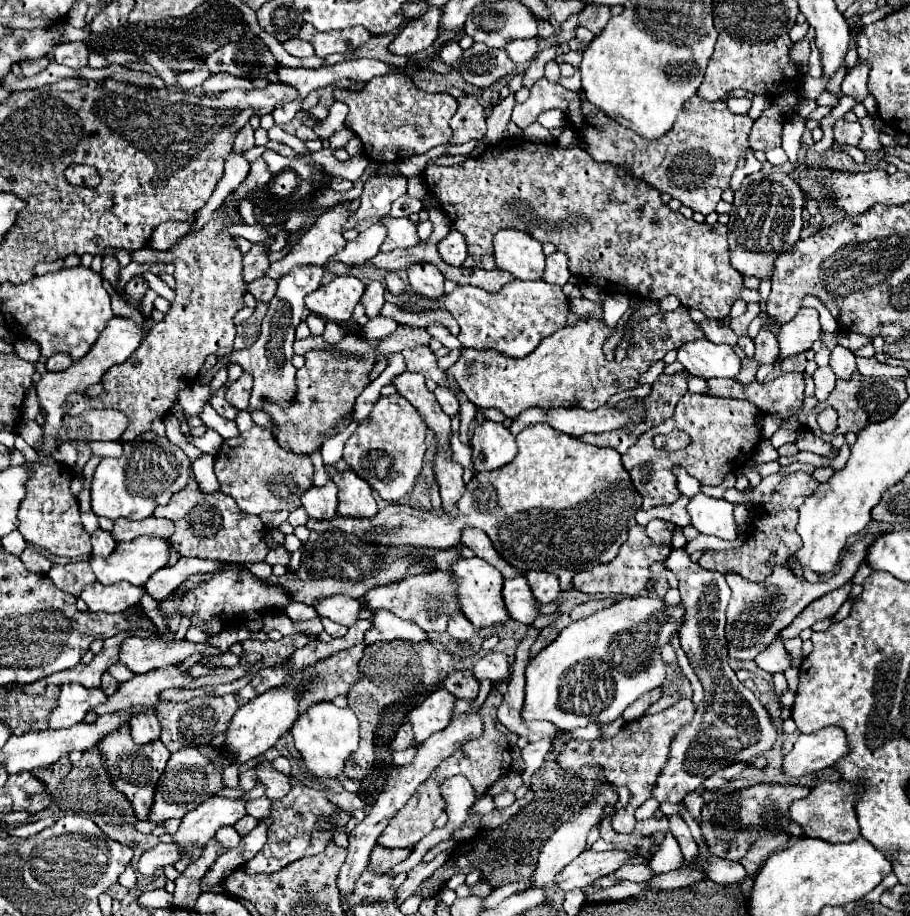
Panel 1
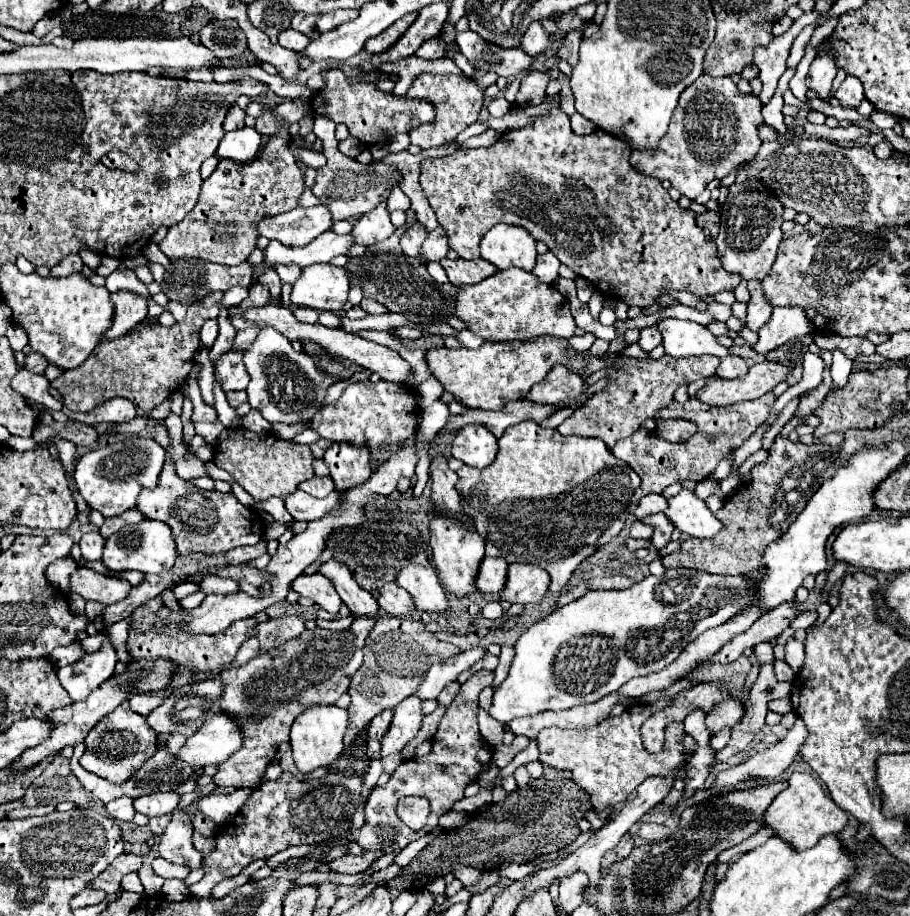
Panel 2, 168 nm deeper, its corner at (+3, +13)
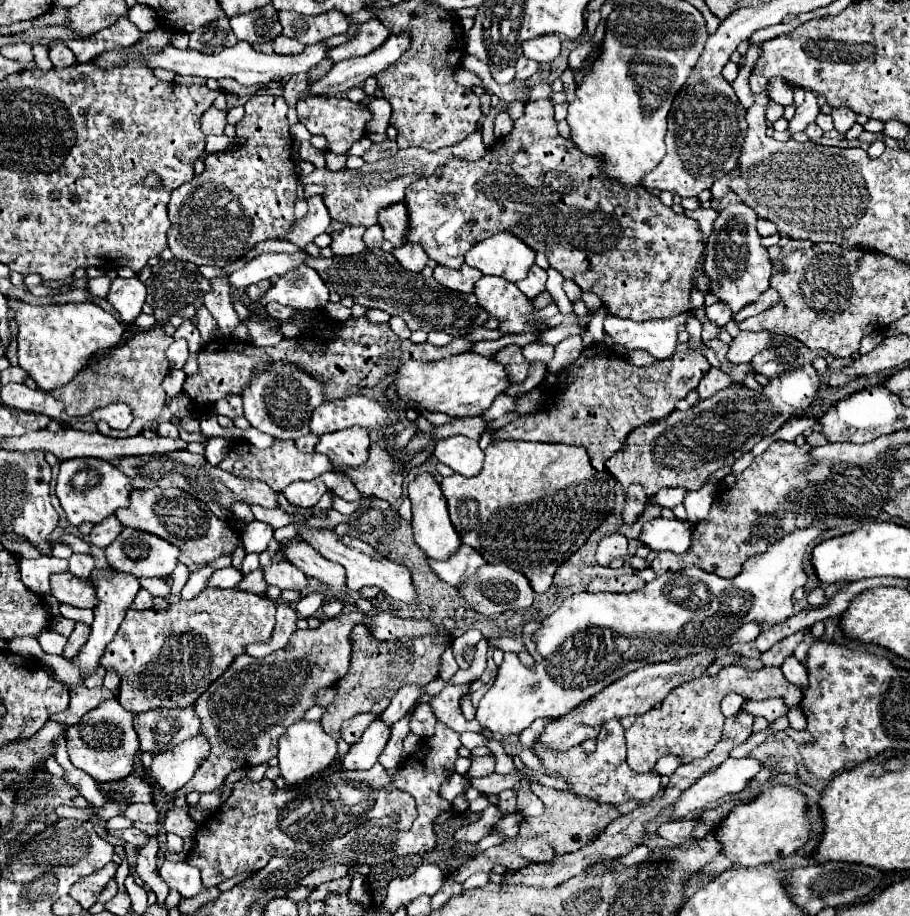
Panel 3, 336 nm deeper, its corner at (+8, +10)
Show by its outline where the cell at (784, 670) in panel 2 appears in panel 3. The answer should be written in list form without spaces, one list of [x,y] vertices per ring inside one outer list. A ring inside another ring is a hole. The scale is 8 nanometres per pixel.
[[[730,665],[730,667],[724,667],[716,677],[702,675],[700,679],[696,679],[692,683],[682,683],[680,687],[676,687],[676,691],[672,691],[672,695],[668,695],[662,701],[662,707],[652,709],[652,711],[636,717],[632,727],[626,729],[626,747],[628,747],[628,765],[630,765],[630,769],[634,769],[636,773],[646,773],[656,765],[656,761],[662,755],[670,755],[670,753],[678,755],[682,759],[682,763],[690,763],[694,759],[706,757],[714,749],[714,745],[722,739],[724,715],[720,711],[720,701],[728,693],[738,693],[744,699],[752,699],[752,701],[766,701],[766,699],[774,699],[774,697],[784,697],[784,702],[788,707],[797,706],[802,700],[802,691],[796,686],[790,685],[784,679],[780,667],[762,667],[758,671],[746,671],[740,665]]]

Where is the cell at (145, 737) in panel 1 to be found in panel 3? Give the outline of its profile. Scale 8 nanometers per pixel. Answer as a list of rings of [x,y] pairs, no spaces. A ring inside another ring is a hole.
[[[204,589],[198,597],[190,601],[178,601],[168,611],[128,611],[116,639],[108,643],[102,667],[116,669],[120,673],[120,695],[118,701],[134,715],[160,707],[188,707],[216,681],[236,655],[244,653],[244,647],[258,641],[268,641],[274,627],[276,605],[268,597],[258,597],[252,593],[240,593],[236,589]]]

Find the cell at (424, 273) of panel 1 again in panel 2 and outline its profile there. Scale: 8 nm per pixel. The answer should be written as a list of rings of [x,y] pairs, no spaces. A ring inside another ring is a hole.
[[[413,222],[413,224],[405,230],[405,234],[403,234],[403,238],[401,238],[401,248],[403,248],[403,252],[417,258],[419,248],[421,248],[425,236],[427,236],[427,230],[425,230],[419,222]]]

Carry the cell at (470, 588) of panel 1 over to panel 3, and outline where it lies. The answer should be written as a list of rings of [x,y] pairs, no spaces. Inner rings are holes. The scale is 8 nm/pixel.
[[[418,475],[408,485],[408,497],[412,501],[412,529],[418,547],[428,555],[428,559],[436,559],[436,561],[450,559],[460,549],[462,539],[450,521],[448,505],[440,491],[440,485],[434,481],[432,475]]]

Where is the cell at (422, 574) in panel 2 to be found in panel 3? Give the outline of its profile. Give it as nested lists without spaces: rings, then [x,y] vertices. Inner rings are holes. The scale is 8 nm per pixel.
[[[300,527],[300,535],[306,537],[306,541],[326,559],[340,563],[346,569],[346,577],[348,577],[348,587],[352,591],[358,591],[364,585],[374,585],[378,587],[384,595],[388,595],[394,601],[402,601],[402,603],[418,603],[418,591],[414,589],[414,581],[412,581],[412,571],[402,565],[396,563],[384,555],[380,555],[370,543],[354,539],[354,537],[338,537],[334,531],[320,531],[314,527]]]

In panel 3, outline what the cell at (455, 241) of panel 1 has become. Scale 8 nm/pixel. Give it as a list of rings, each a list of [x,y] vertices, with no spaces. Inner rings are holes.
[[[406,243],[404,247],[394,249],[392,253],[400,261],[400,265],[406,267],[408,271],[422,271],[428,263],[428,255],[420,243]]]

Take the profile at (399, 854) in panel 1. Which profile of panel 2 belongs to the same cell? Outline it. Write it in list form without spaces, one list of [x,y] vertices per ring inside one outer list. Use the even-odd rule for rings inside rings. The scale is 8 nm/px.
[[[363,850],[359,856],[345,854],[343,858],[337,858],[337,860],[329,862],[329,870],[341,872],[341,874],[359,874],[359,872],[365,872],[367,866],[371,866],[377,858],[379,858],[379,854],[369,852],[369,850]]]

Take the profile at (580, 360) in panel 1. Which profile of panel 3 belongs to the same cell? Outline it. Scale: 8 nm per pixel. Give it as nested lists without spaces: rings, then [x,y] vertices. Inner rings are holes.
[[[474,351],[452,355],[440,361],[408,361],[398,369],[396,381],[388,389],[388,397],[402,403],[398,407],[406,407],[408,401],[418,403],[418,409],[440,411],[450,417],[468,417],[482,415],[498,395],[502,395],[510,387],[508,371],[502,363],[492,357],[478,355]]]

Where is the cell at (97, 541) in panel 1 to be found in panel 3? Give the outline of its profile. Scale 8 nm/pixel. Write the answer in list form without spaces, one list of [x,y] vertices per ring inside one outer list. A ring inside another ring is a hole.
[[[74,553],[70,559],[70,573],[80,577],[80,579],[90,579],[90,571],[94,569],[94,559],[92,555],[84,553]]]

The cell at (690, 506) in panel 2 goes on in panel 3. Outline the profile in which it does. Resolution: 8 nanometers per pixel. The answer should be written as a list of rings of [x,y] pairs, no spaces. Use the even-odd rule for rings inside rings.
[[[658,517],[644,523],[638,539],[644,545],[650,545],[654,551],[684,553],[688,547],[692,547],[692,529],[694,527],[688,521],[676,517]]]

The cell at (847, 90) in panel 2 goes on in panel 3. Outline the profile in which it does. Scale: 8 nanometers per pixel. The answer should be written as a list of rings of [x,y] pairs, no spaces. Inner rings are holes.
[[[842,105],[842,107],[836,107],[832,109],[832,119],[834,119],[834,127],[840,131],[840,133],[846,133],[854,123],[856,123],[856,113]]]

